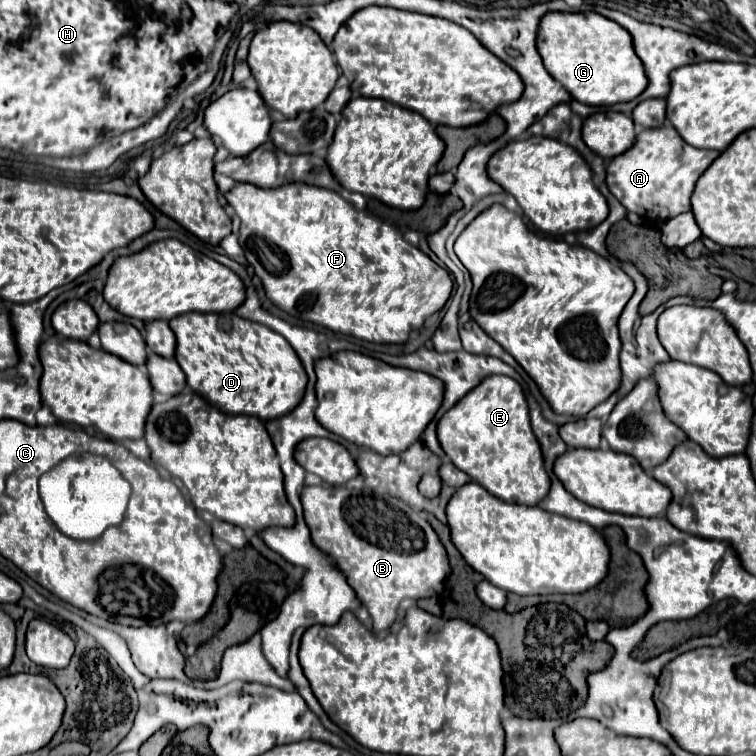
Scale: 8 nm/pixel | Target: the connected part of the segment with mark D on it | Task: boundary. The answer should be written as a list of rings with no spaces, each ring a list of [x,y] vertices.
[[[186,312],[172,318],[168,324],[176,336],[176,362],[186,374],[188,386],[220,412],[250,414],[258,416],[260,420],[270,420],[284,416],[300,402],[308,376],[296,352],[290,348],[290,344],[286,344],[286,340],[282,340],[282,336],[278,336],[278,332],[270,332],[270,328],[266,328],[264,324],[244,320],[234,312]]]

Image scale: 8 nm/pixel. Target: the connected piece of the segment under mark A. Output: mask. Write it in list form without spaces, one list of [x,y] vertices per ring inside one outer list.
[[[670,124],[646,128],[636,136],[636,142],[628,152],[610,160],[606,184],[628,212],[636,212],[644,218],[660,216],[662,220],[670,220],[682,212],[690,212],[694,184],[718,154],[720,152],[716,150],[702,150],[686,144]]]

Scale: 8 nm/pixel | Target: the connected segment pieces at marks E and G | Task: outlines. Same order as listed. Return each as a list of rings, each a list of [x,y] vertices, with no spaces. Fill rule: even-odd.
[[[486,376],[462,404],[454,404],[436,424],[438,442],[452,464],[492,496],[536,506],[550,488],[538,440],[530,430],[528,406],[518,382],[508,376]]]
[[[548,12],[538,26],[538,52],[546,70],[558,80],[578,102],[588,106],[612,106],[618,102],[630,102],[648,86],[648,78],[640,58],[634,52],[630,34],[626,28],[598,12]]]

